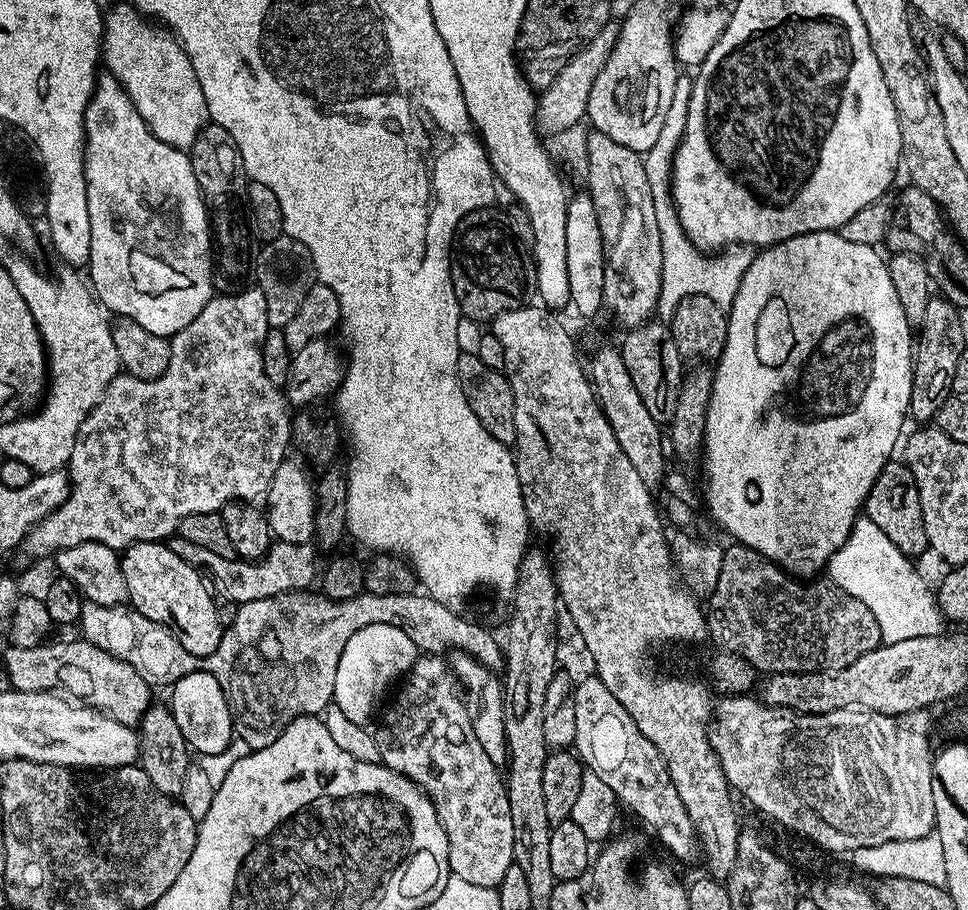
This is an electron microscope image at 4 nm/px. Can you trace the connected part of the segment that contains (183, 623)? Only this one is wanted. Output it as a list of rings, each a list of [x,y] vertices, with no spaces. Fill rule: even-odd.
[[[142,541],[123,549],[120,565],[126,578],[128,600],[135,611],[164,624],[192,655],[203,657],[218,650],[225,625],[220,623],[218,604],[212,601],[212,592],[197,569],[174,554],[167,543],[157,541]]]

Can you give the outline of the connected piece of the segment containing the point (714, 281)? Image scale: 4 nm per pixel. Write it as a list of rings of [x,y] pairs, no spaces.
[[[664,131],[658,134],[658,141],[643,157],[646,178],[650,183],[657,217],[660,240],[662,240],[662,274],[657,317],[664,322],[671,321],[677,315],[682,300],[694,294],[708,296],[715,307],[728,309],[737,296],[738,286],[745,276],[746,270],[752,265],[756,250],[753,245],[729,247],[719,253],[716,258],[708,259],[701,256],[699,247],[692,242],[684,231],[680,221],[679,209],[672,199],[672,162],[680,140],[672,140],[672,144],[664,144]]]

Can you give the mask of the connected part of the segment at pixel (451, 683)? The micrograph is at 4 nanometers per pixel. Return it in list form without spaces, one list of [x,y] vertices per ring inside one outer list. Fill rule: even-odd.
[[[420,654],[407,676],[399,685],[400,693],[388,708],[384,721],[374,728],[380,763],[385,768],[414,781],[427,796],[442,822],[442,830],[448,839],[448,866],[455,875],[474,882],[474,886],[499,889],[504,883],[506,870],[514,863],[515,822],[512,820],[508,789],[501,769],[482,750],[475,737],[474,726],[467,712],[461,685],[452,671],[449,661],[440,654]]]

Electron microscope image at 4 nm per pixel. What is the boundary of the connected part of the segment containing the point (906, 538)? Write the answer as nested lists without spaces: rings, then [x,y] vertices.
[[[893,458],[878,474],[874,486],[866,501],[866,516],[872,521],[872,527],[881,537],[884,536],[891,547],[902,550],[909,558],[917,558],[929,551],[926,522],[922,522],[922,502],[918,498],[918,486],[914,474],[903,459]]]

